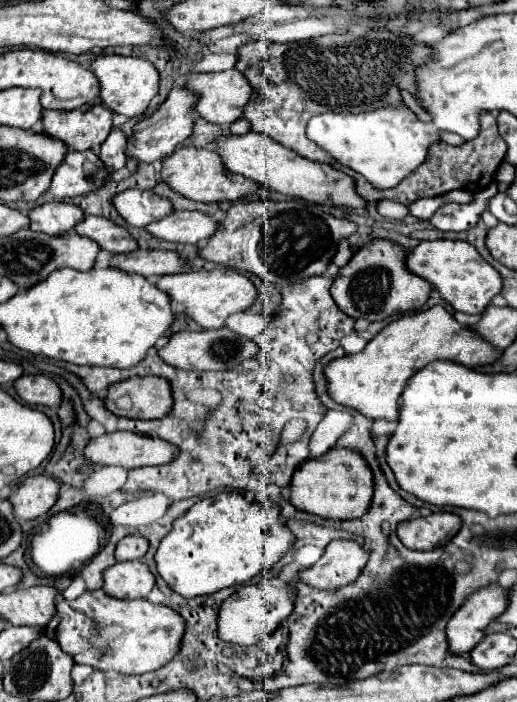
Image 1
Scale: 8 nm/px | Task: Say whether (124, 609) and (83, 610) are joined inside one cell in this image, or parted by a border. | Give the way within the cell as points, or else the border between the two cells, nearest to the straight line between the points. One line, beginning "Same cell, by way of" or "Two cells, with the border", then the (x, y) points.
Same cell, by way of (99, 608), (86, 599)

